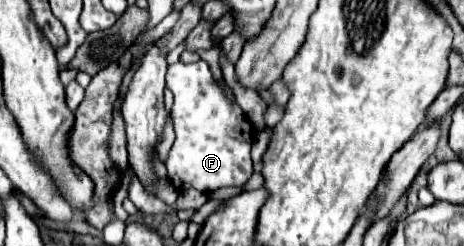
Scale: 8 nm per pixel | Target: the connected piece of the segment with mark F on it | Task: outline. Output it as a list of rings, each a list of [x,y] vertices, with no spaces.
[[[200,59],[190,65],[170,65],[166,85],[174,93],[170,115],[176,131],[176,141],[166,161],[166,169],[176,191],[180,193],[194,187],[202,193],[210,193],[220,187],[244,185],[252,175],[252,125],[244,111],[224,97],[222,87],[212,77],[208,63]]]

